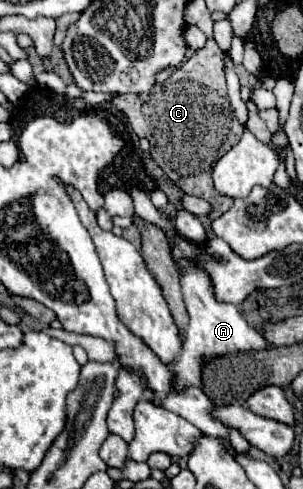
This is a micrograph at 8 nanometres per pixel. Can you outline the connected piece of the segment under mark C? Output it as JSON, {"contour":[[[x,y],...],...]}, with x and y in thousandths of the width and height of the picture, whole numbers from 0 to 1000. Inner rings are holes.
{"contour":[[[686,80],[541,174],[508,174],[495,190],[383,194],[370,211],[422,239],[442,272],[495,288],[495,317],[535,350],[607,395],[667,403],[706,419],[693,448],[726,444],[766,419],[766,407],[726,399],[693,370],[713,329],[799,280],[799,256],[766,231],[746,194],[733,108],[706,80]]]}

